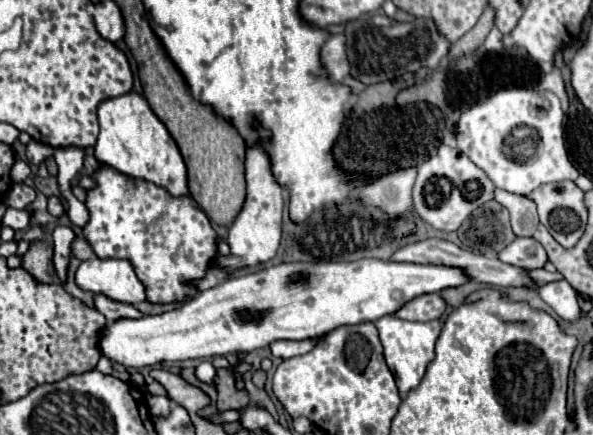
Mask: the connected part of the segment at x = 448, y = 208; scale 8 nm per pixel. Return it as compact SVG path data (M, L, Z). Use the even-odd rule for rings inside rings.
M441 146L435 156L431 156L419 166L419 174L413 188L415 210L429 226L437 230L457 230L475 208L483 206L489 200L493 200L493 182L457 148Z

